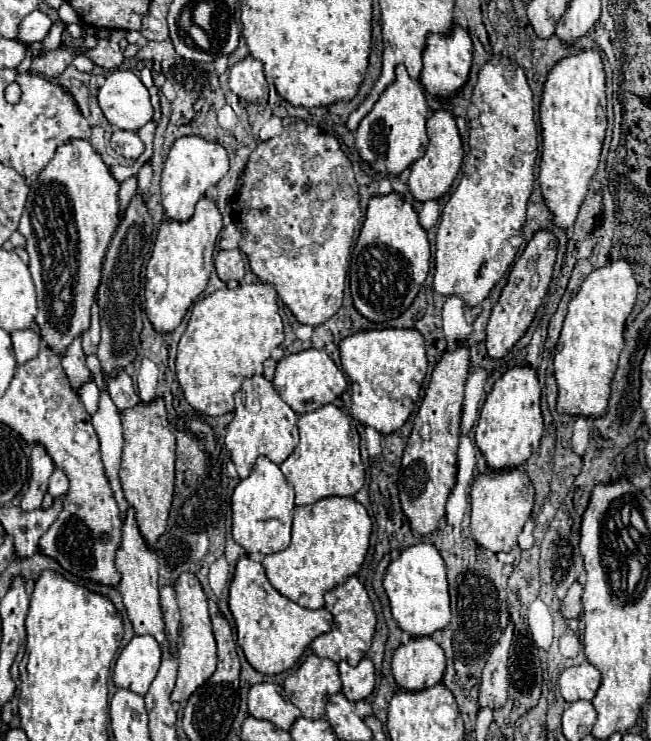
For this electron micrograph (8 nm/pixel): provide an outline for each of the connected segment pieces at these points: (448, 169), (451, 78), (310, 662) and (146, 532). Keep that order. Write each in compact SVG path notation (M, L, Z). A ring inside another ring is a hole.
M441 108L437 112L433 112L433 116L427 120L427 136L429 136L429 146L427 146L425 154L411 164L411 176L409 176L411 194L419 202L425 202L431 198L441 198L451 188L453 180L457 178L464 158L461 134L459 134L455 118L449 110Z
M453 24L453 28L447 34L433 34L433 32L427 34L427 42L425 42L425 50L423 50L423 70L419 76L421 84L425 86L427 92L431 92L439 98L453 96L465 84L465 80L469 76L471 56L473 56L471 36L463 26Z
M309 654L303 664L285 678L283 690L305 718L323 718L329 696L341 692L337 664L319 658L317 654Z
M161 398L151 404L137 404L121 412L121 424L125 434L125 446L121 456L121 488L131 508L135 508L137 526L145 544L153 550L155 542L167 528L167 516L173 500L175 486L175 436L169 430L165 404Z

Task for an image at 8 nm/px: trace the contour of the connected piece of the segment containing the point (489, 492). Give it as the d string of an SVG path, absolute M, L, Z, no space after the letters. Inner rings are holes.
M519 468L505 470L489 470L489 474L479 474L471 486L471 534L479 546L491 552L509 552L517 546L517 536L523 530L523 524L531 518L531 508L535 500L535 488L529 476Z

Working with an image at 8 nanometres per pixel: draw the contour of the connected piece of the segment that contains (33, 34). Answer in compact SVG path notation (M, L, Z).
M39 10L31 12L29 16L25 16L25 20L21 20L21 28L19 28L19 34L17 34L17 42L29 46L29 44L33 44L37 40L43 40L45 34L49 32L51 24L53 22L49 20L47 14L43 14Z

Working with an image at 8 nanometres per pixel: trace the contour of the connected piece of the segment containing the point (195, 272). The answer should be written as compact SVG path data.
M201 198L195 206L195 214L187 222L175 222L165 218L159 234L155 238L153 254L147 264L145 278L145 312L153 328L161 334L173 332L189 306L199 298L209 282L209 274L213 270L213 250L217 242L217 234L221 232L221 214L209 198Z

